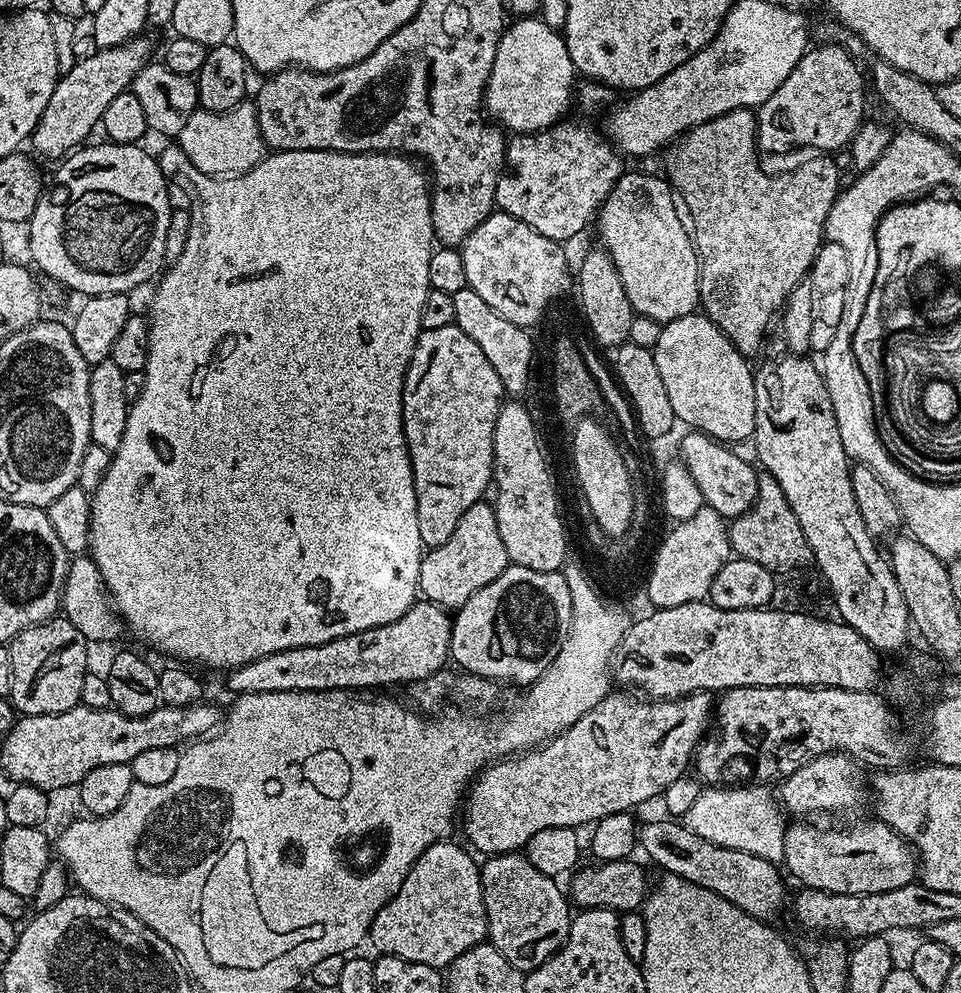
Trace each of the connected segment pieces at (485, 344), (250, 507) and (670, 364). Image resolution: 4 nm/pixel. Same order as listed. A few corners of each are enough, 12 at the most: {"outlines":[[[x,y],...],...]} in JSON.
{"outlines":[[[470,287],[455,325],[486,354],[512,398],[532,376],[529,329],[502,318]],[[207,176],[91,493],[231,670],[420,592],[430,176]],[[703,314],[661,327],[654,362],[681,425],[758,428],[749,361]]]}

